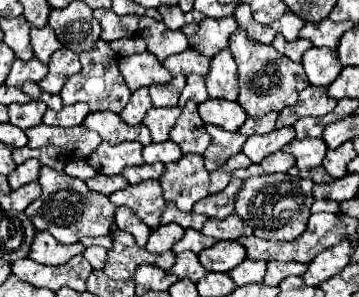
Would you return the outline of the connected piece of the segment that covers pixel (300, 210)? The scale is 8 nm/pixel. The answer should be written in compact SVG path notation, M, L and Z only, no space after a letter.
M274 173L256 179L246 179L236 199L236 213L244 219L246 225L254 229L256 237L292 241L298 235L302 235L312 215L310 213L310 207L314 203L312 187L314 183L310 183L310 179L292 177L288 173Z

